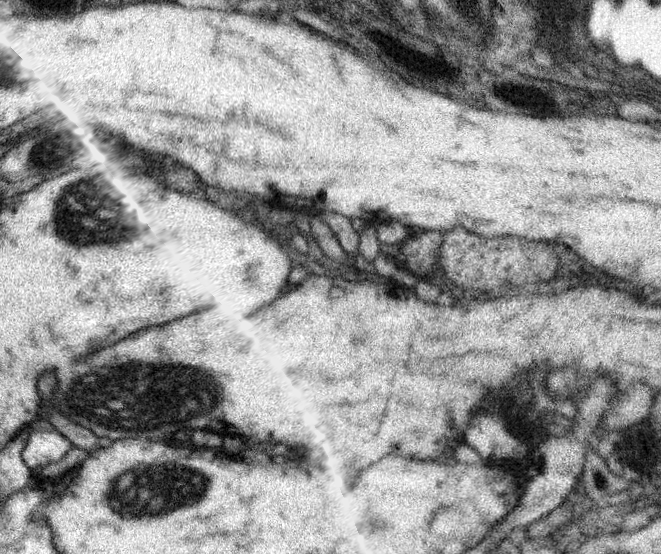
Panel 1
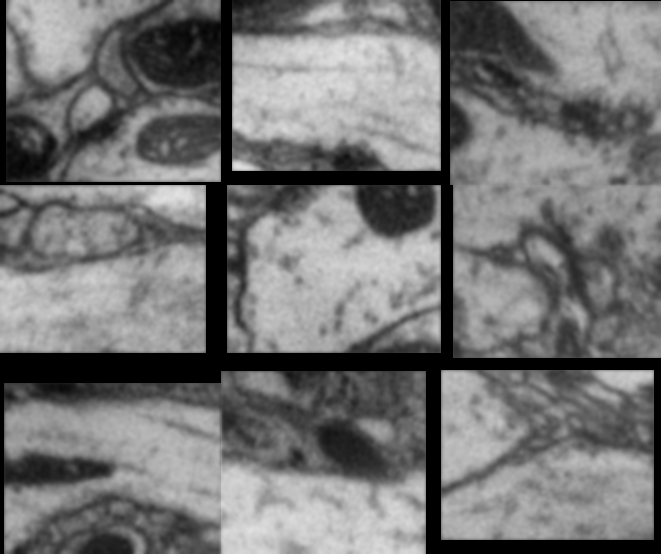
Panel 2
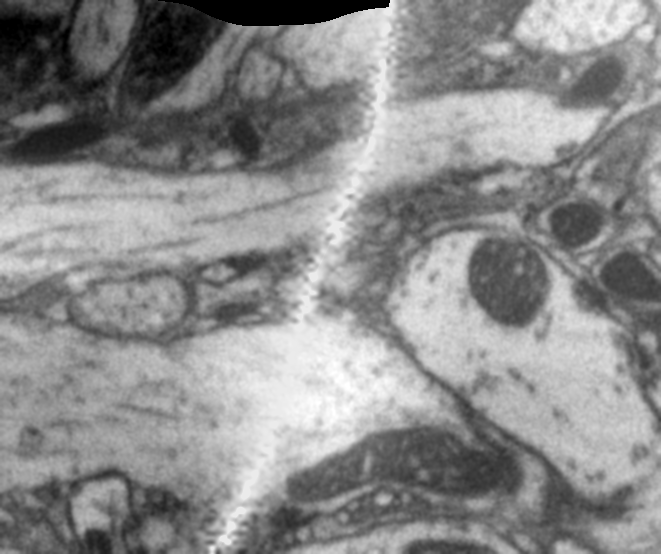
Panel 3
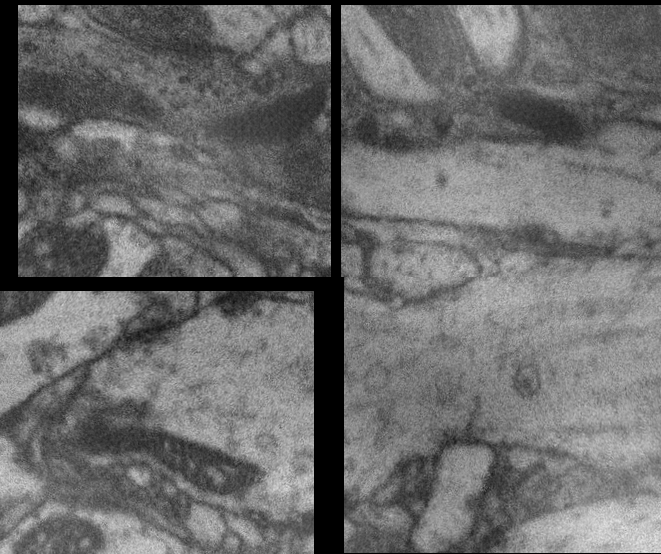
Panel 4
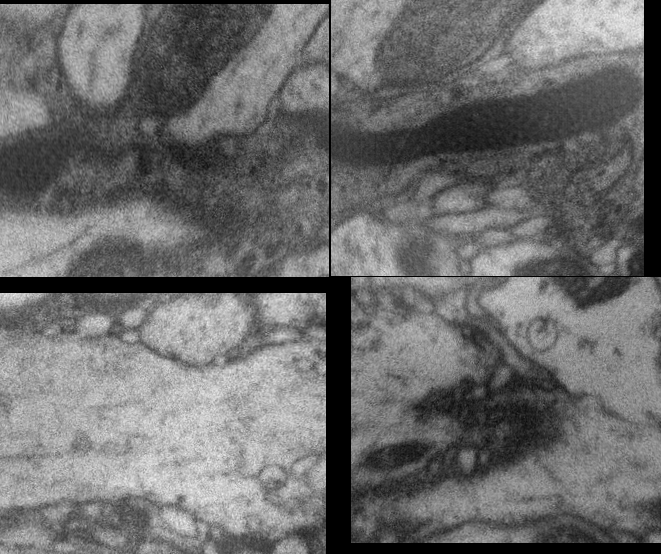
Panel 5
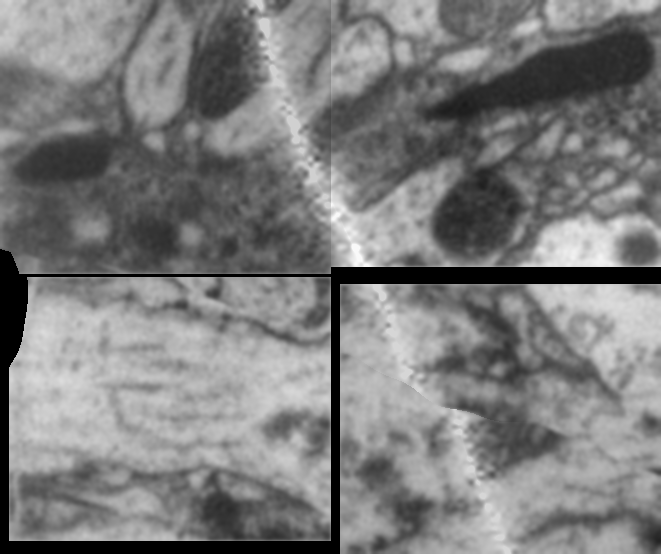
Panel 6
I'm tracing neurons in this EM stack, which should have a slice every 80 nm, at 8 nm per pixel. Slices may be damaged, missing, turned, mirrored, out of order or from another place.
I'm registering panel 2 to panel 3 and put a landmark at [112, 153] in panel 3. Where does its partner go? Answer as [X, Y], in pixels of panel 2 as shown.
[321, 476]

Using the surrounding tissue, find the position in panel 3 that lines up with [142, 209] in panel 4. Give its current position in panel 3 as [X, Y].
[447, 221]

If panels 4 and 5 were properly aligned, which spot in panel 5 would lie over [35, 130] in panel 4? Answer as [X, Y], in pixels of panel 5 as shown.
[579, 165]

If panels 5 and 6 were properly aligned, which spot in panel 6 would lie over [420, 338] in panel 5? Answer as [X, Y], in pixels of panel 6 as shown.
[432, 313]

